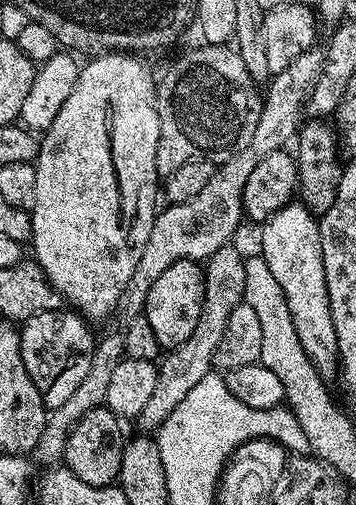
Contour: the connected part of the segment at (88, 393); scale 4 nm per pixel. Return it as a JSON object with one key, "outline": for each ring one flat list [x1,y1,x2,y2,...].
{"outline":[[316,48,306,50,297,57,296,60,282,69,278,74,273,75,267,85,268,92,265,91,262,104,262,112,260,120,256,124,256,131,248,140,249,156,242,156,238,151,233,151,225,157,226,161,215,169,211,180,204,184,203,188,191,200,183,202,175,202,167,205,166,211,159,213,152,224,152,232,148,232,148,244,144,244,144,253,140,256,140,264,136,264,136,272,132,272,132,280,128,280,128,288,124,288,124,296,120,296,118,308,116,311,116,319,118,318,118,326,114,326,106,335,97,339,94,347,94,355,90,361,90,371,88,376,84,376,84,380,80,380,80,384,76,387,76,392,72,392,72,397,60,404,60,408,56,408,46,419,46,427,40,436,36,447,36,455,42,462,50,462,46,464,54,464,54,462,63,457,66,452,66,441,70,435,70,430,84,416,84,412,88,412,94,406,103,405,106,401,106,392,108,390,108,380,112,378,112,372,116,368,116,364,121,362,126,349,126,331,123,329,133,320,136,315,143,313,146,309,146,301,148,300,148,288,152,288,152,284,164,273,167,268,172,268,172,264,176,264,176,260,192,260,201,263,203,260,211,258,217,250,224,248,231,241,230,238,238,230,238,225,244,222,244,211,242,208,243,188,247,183,247,178,252,174,256,164,259,163,260,157,271,154,276,150,283,149,297,135,297,130,302,123,302,116,299,112,303,111,305,103,310,96,310,92,314,87,314,82,318,79,320,71,322,71,322,63,324,61,323,53]]}

